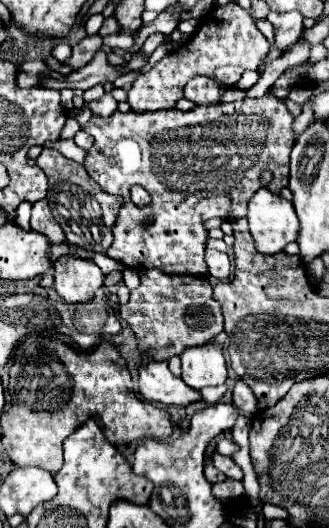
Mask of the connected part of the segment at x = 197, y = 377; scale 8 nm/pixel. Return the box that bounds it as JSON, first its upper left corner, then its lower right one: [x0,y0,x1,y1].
[180,343,228,389]

